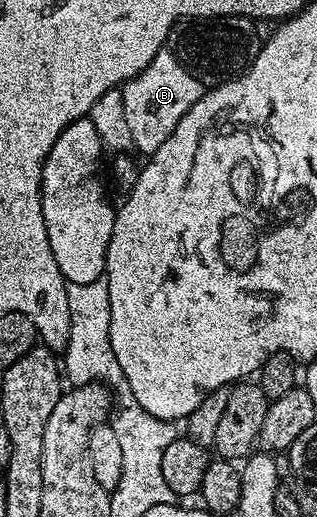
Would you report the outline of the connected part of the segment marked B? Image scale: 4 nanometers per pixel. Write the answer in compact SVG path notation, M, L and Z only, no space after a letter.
M160 52L140 74L127 79L121 89L125 100L125 120L129 123L129 133L133 135L133 147L136 151L140 150L143 156L157 152L157 148L169 140L181 116L185 116L185 112L189 112L189 108L193 108L193 104L197 104L197 100L205 93L205 87L182 64L176 62L174 54L170 52Z

